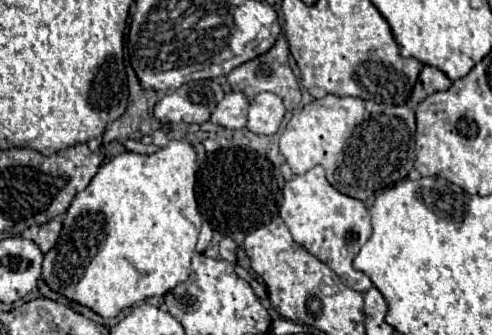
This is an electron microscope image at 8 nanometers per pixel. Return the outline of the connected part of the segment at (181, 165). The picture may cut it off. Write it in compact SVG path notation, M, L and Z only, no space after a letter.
M171 140L155 154L123 152L109 160L93 176L93 182L73 198L57 244L45 254L43 278L59 294L79 302L103 318L151 296L163 296L189 278L189 264L201 230L201 214L195 200L197 180L195 148L187 140Z

